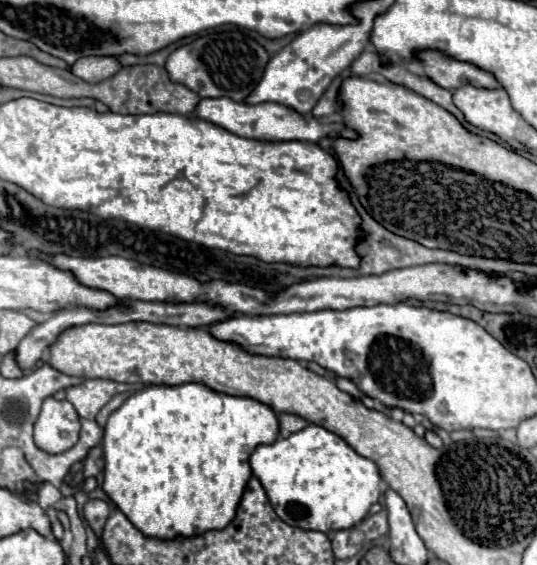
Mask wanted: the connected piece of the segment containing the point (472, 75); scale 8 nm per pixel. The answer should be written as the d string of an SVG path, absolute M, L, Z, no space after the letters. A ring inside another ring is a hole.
M420 51L420 63L426 69L426 75L444 89L458 89L464 85L496 89L500 83L488 71L478 69L476 65L454 61L440 51Z

